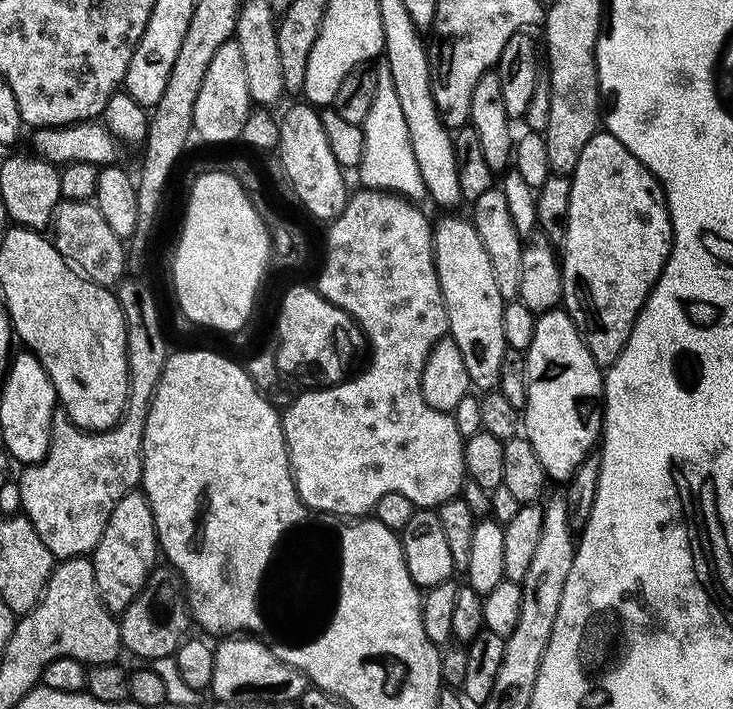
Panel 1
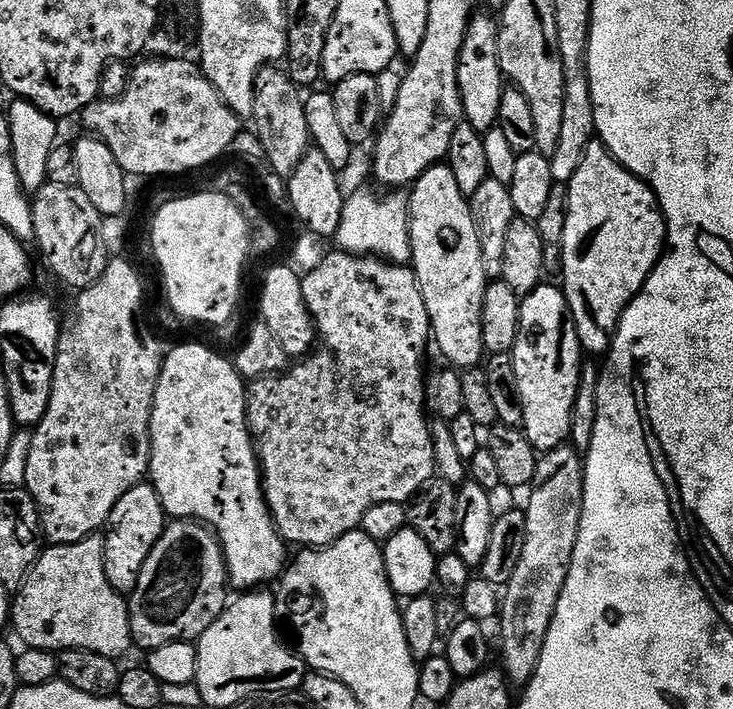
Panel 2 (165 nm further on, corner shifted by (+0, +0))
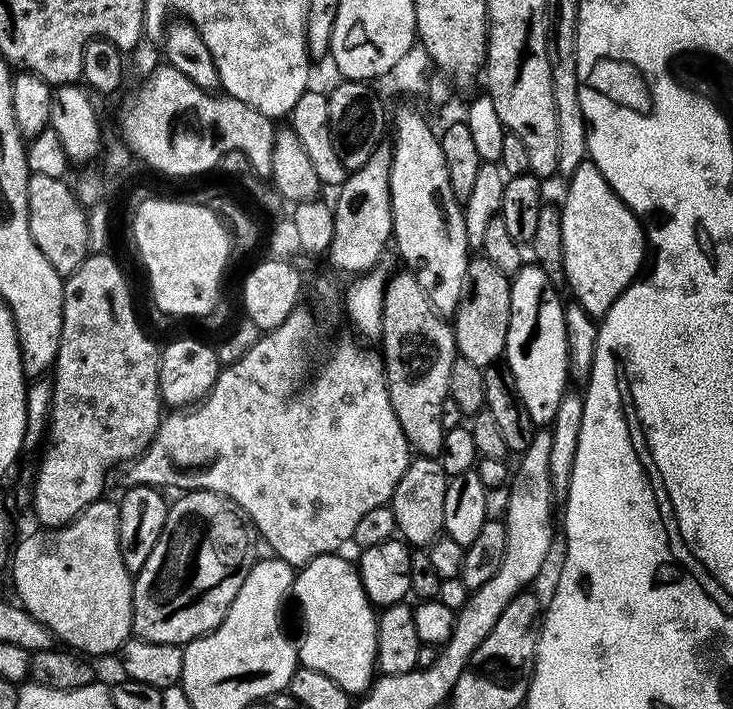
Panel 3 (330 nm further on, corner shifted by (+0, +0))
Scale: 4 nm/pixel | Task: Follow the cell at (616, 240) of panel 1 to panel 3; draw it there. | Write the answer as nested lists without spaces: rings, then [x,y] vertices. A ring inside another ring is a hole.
[[[586,158],[574,170],[572,176],[567,177],[568,193],[564,196],[564,204],[560,208],[562,218],[562,246],[564,247],[564,278],[567,287],[572,287],[575,303],[584,307],[586,314],[594,318],[602,318],[614,306],[614,302],[624,293],[633,280],[641,275],[646,263],[646,237],[644,226],[638,217],[618,198],[618,194],[606,182],[606,178]]]

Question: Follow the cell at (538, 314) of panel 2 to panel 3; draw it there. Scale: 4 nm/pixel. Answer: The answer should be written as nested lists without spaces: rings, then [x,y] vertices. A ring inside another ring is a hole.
[[[534,262],[521,267],[511,277],[510,330],[506,334],[504,356],[514,374],[518,394],[530,414],[533,425],[551,425],[558,414],[558,402],[562,402],[570,384],[568,351],[566,350],[565,301],[560,300],[557,285]]]

